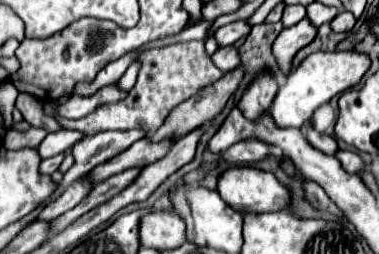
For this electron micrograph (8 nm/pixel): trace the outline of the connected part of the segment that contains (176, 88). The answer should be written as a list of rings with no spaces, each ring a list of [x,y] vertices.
[[[182,41],[166,47],[140,51],[134,61],[140,63],[140,71],[136,85],[126,95],[126,99],[116,103],[106,103],[82,119],[76,121],[60,119],[58,123],[64,129],[76,129],[84,135],[96,135],[100,131],[128,131],[128,129],[144,129],[146,135],[150,135],[156,133],[156,129],[164,123],[164,119],[176,105],[192,97],[198,89],[216,83],[224,75],[206,53],[204,41]]]

